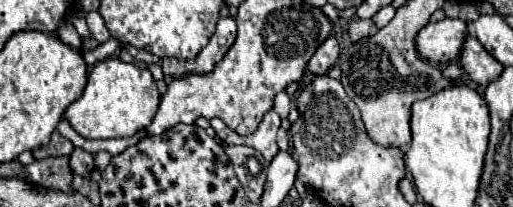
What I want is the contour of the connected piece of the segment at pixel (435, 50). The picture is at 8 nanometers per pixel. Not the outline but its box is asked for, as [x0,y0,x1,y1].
[415,18,467,64]

